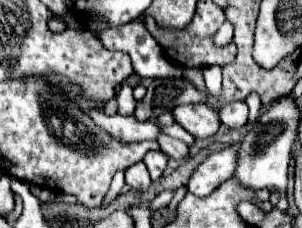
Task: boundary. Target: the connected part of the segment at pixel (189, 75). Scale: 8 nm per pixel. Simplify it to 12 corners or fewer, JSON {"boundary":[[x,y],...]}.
{"boundary":[[186,68],[184,78],[196,86],[196,90],[204,90],[208,98],[212,94],[204,86],[202,70],[196,68]]}

